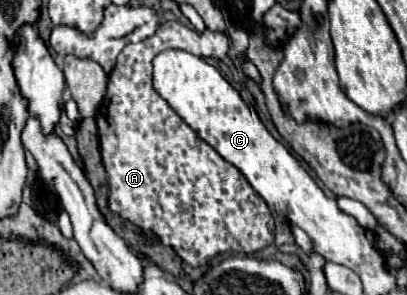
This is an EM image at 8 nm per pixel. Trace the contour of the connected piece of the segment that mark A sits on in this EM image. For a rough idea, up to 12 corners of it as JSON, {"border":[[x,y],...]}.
{"border":[[176,20],[128,44],[96,114],[110,210],[182,262],[254,254],[274,218],[158,96],[152,60],[224,58]]}

